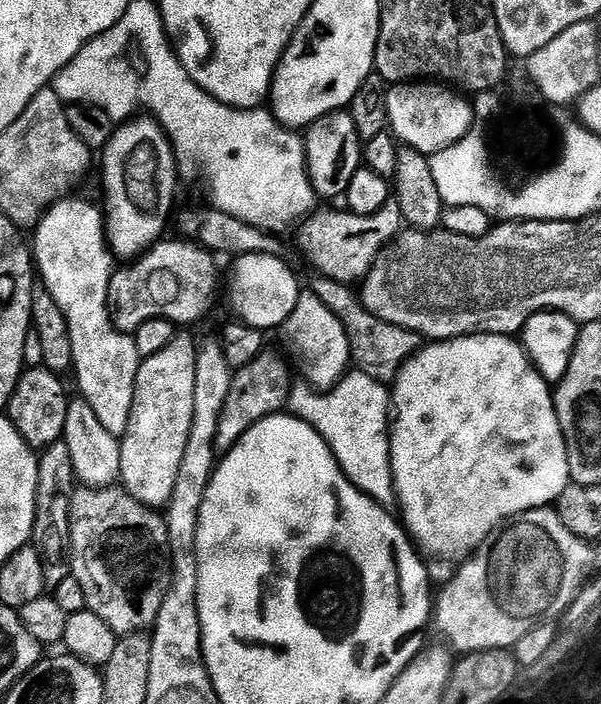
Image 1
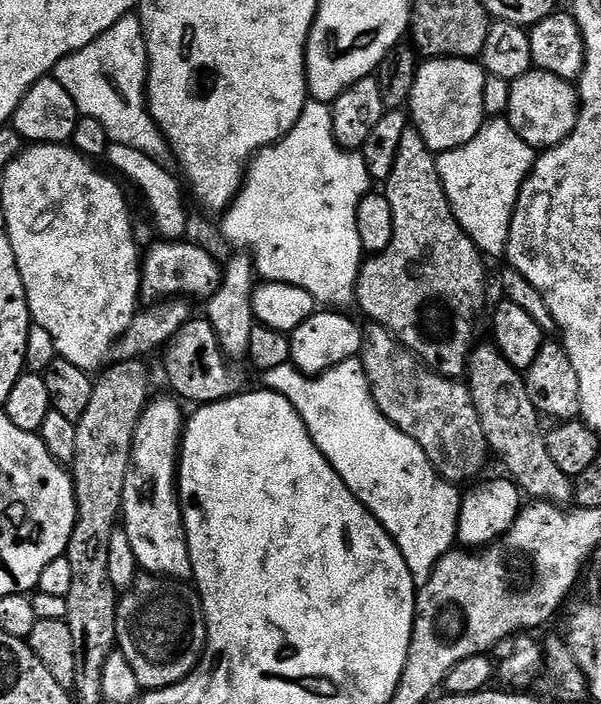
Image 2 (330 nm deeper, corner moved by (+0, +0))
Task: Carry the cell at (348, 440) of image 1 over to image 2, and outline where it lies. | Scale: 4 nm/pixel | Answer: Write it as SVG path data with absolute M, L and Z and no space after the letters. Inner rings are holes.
M360 359L342 361L326 369L320 375L304 375L293 363L277 366L275 370L266 370L262 374L263 387L270 392L282 394L298 410L314 446L322 450L322 454L334 466L334 470L346 482L346 486L370 510L370 514L390 534L390 538L402 550L402 558L406 558L406 566L410 566L410 574L418 586L423 586L432 576L436 564L447 552L453 551L458 537L458 518L462 492L457 485L444 480L434 470L430 458L426 458L426 450L414 442L398 426L391 424L378 410L372 397L370 382L366 378L364 363Z

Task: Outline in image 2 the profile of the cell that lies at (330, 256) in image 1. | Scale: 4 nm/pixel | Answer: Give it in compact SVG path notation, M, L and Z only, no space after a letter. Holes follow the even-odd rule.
M409 126L402 134L398 158L386 182L390 210L394 210L394 238L386 250L369 255L361 263L356 283L355 303L369 317L371 323L382 325L389 334L419 358L431 372L440 376L460 378L467 373L468 360L477 343L476 319L484 308L484 263L476 243L466 235L452 213L450 202L436 165L437 153L432 152L419 130Z

